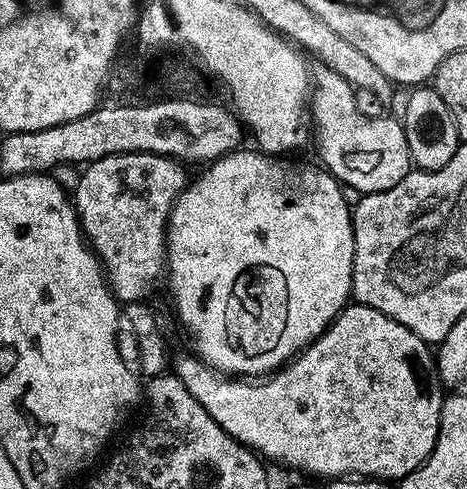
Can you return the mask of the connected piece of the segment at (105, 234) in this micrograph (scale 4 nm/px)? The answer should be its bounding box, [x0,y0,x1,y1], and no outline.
[74,153,190,303]

